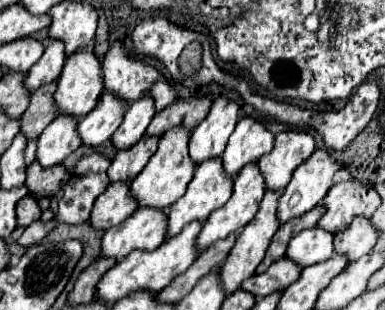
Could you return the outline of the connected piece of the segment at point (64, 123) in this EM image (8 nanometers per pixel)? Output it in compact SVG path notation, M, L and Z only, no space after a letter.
M57 116L37 138L37 160L43 168L51 168L61 164L79 146L81 138L77 134L77 120Z

